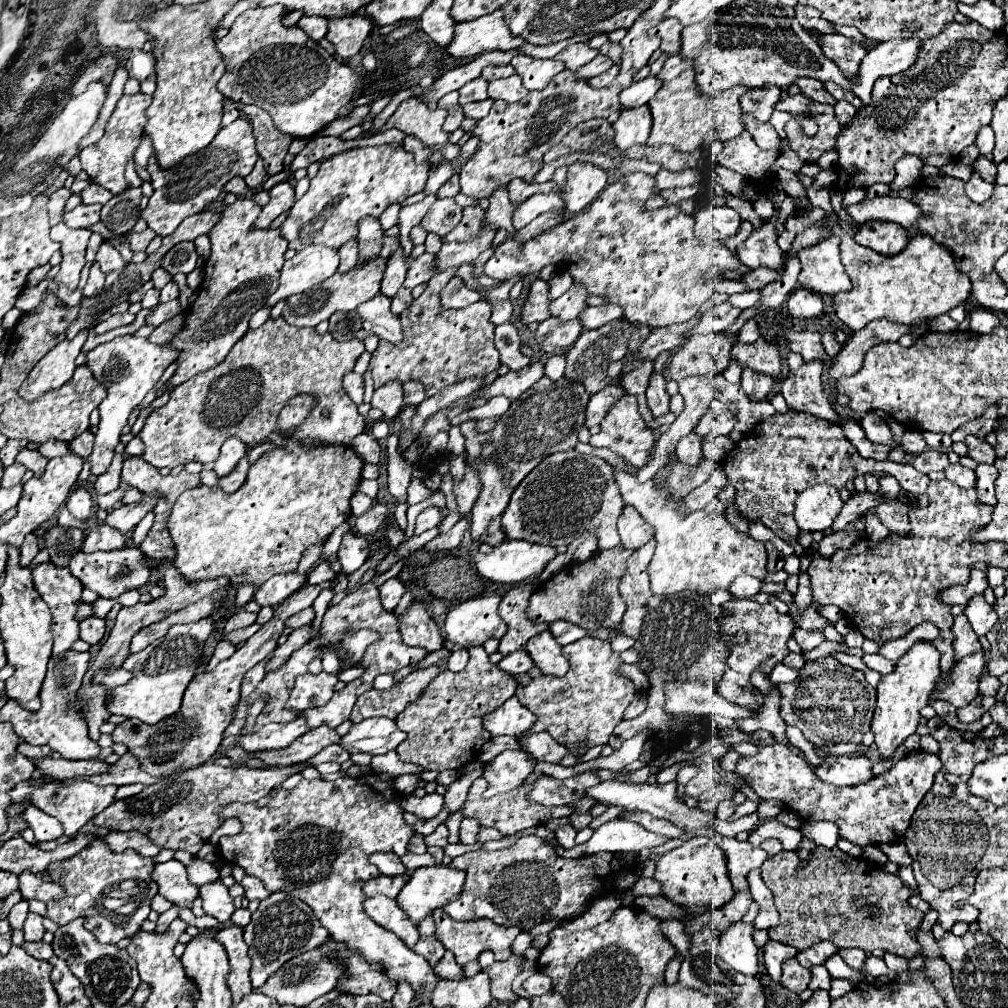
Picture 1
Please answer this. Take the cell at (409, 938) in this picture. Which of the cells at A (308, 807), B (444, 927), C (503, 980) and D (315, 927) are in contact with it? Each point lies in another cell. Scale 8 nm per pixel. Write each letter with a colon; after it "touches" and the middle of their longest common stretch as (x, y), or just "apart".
A: touches (383, 926)
B: apart
C: apart
D: apart

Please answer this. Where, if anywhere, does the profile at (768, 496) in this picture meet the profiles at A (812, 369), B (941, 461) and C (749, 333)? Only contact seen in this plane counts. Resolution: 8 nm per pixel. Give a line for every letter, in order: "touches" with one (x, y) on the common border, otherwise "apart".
A: touches (815, 415)
B: touches (916, 468)
C: apart

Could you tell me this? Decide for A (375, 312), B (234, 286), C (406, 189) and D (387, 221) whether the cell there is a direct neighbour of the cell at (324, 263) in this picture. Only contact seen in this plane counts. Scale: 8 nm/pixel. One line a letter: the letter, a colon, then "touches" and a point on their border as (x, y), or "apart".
A: apart
B: touches (278, 282)
C: touches (318, 244)
D: apart

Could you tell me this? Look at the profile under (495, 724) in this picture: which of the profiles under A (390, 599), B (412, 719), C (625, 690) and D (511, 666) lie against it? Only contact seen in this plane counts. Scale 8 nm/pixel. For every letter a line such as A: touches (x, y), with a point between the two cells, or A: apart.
A: apart
B: touches (491, 712)
C: touches (528, 710)
D: apart

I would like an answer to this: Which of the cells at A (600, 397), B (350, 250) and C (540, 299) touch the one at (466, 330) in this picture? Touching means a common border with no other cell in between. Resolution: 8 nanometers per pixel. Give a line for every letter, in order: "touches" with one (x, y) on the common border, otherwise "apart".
A: apart
B: apart
C: apart

